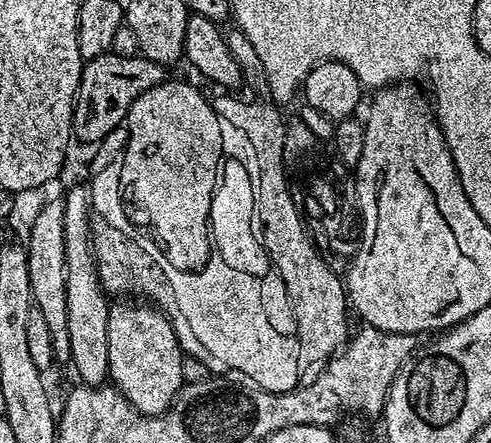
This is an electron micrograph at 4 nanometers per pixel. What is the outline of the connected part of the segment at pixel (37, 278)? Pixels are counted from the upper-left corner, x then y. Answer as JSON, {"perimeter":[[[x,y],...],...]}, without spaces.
{"perimeter":[[[53,182],[47,185],[48,201],[40,208],[40,213],[32,220],[32,229],[28,232],[26,247],[30,266],[30,290],[35,311],[46,322],[54,346],[57,361],[71,361],[70,330],[68,329],[68,307],[66,306],[66,282],[68,281],[68,263],[64,253],[64,194],[65,185]]]}

